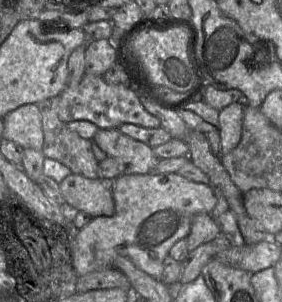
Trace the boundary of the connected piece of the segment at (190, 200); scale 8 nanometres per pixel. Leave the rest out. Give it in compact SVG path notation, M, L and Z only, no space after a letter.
M178 173L122 174L111 182L115 204L113 216L97 216L84 227L75 231L73 237L73 266L78 277L92 271L112 267L118 256L130 259L139 269L151 277L161 280L163 261L170 248L190 232L192 218L199 213L211 215L217 198L210 185L186 179Z

